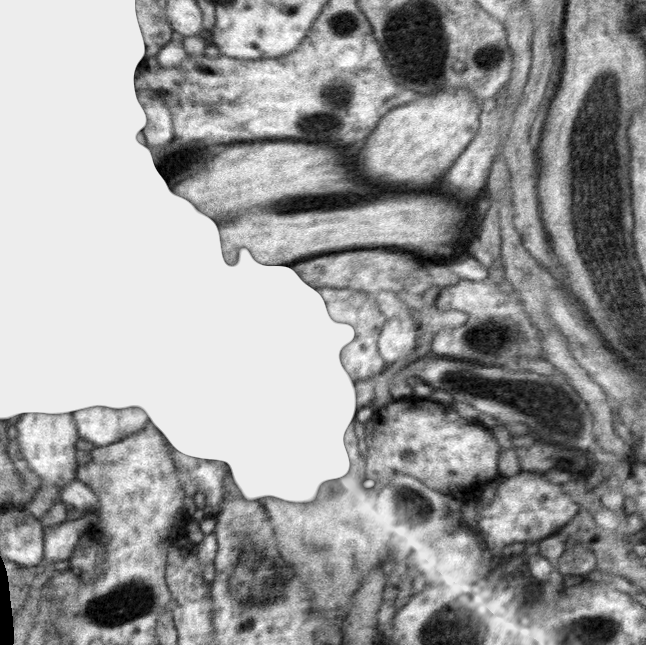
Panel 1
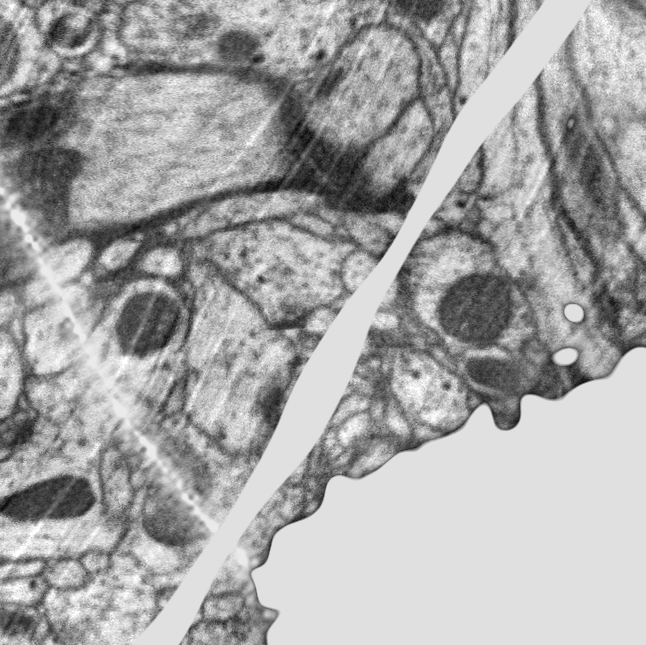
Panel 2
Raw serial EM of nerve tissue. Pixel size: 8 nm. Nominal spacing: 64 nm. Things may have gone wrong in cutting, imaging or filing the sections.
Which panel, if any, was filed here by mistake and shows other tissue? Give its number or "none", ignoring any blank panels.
none

